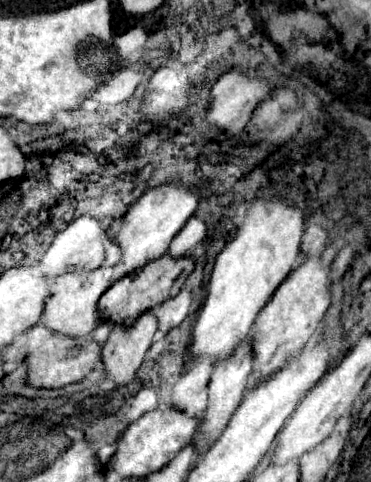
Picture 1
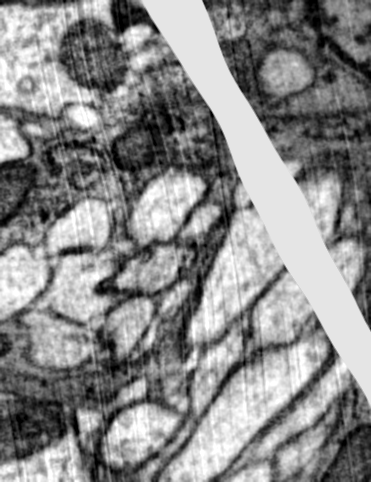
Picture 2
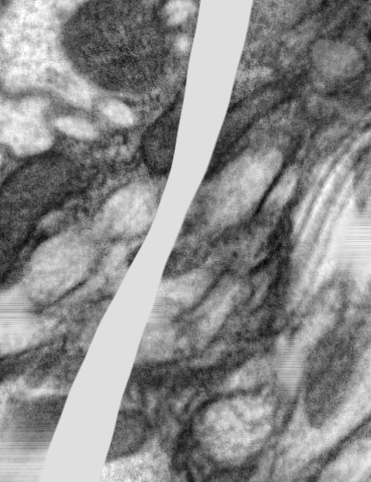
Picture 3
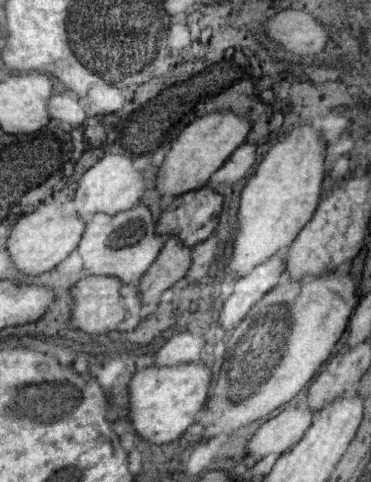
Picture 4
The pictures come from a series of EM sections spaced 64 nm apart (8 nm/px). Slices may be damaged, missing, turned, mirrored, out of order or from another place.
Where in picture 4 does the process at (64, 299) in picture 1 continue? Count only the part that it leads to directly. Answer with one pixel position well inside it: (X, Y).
(124, 247)

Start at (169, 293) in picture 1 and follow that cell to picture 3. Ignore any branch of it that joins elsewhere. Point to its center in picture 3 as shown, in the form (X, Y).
(241, 252)

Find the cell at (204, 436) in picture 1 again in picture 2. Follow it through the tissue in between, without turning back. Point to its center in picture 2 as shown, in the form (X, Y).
(216, 365)

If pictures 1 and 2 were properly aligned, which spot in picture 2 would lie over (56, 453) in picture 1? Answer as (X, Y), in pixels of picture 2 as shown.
(39, 438)

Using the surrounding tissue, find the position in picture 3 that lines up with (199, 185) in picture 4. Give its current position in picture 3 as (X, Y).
(256, 206)

